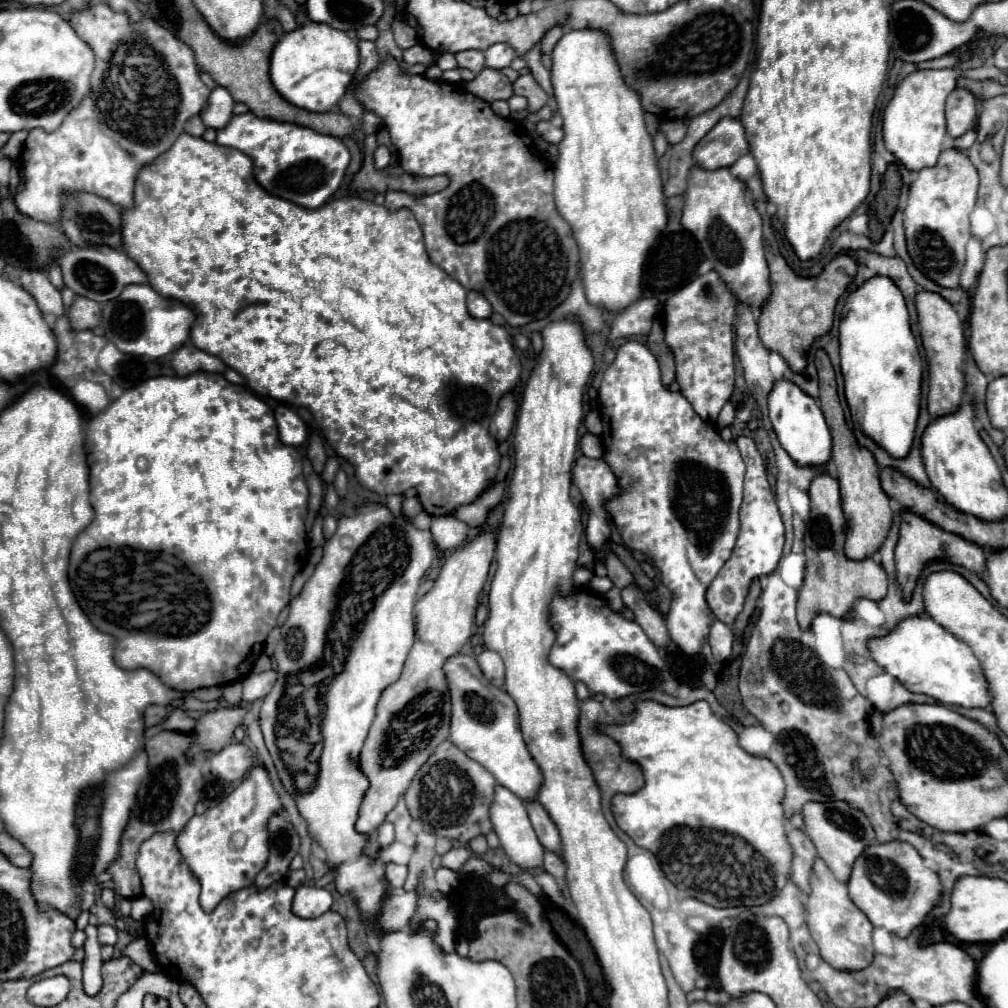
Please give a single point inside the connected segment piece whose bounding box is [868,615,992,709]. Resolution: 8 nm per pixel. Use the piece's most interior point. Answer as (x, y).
(920, 653)

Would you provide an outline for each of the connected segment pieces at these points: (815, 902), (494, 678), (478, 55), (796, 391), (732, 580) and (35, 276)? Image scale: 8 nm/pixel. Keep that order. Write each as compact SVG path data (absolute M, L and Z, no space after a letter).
M816 859L814 867L812 867L812 893L808 897L806 915L808 915L806 921L810 927L812 939L816 941L820 955L828 965L832 965L834 969L840 969L840 971L862 971L872 963L874 925L854 905L854 901L848 895L848 887L834 877L834 873L826 867L826 863L822 859Z
M484 651L476 657L484 677L494 685L494 687L504 687L504 661L496 651Z
M460 51L456 53L458 59L458 67L462 69L470 69L472 73L480 73L480 69L484 69L484 53L482 51Z
M782 379L782 381L776 381L772 393L768 395L768 407L770 407L770 421L780 439L780 445L784 447L784 451L792 457L792 461L796 465L820 467L830 461L832 435L830 435L830 429L824 421L824 415L822 415L816 399L808 397L794 383Z
M738 437L736 439L738 449L746 463L746 479L744 479L744 501L740 509L740 535L736 541L736 547L732 551L732 557L724 563L716 579L710 583L706 591L706 601L710 609L714 611L718 621L724 621L726 625L732 625L736 617L742 613L744 599L750 591L750 585L754 579L762 575L770 575L776 571L778 561L782 557L784 549L784 525L778 513L776 499L772 495L770 483L766 479L766 469L762 455L758 453L754 441L750 437Z
M22 271L20 273L20 285L36 299L36 303L44 315L48 315L48 313L52 313L56 317L64 315L62 295L48 281L48 275L44 271Z

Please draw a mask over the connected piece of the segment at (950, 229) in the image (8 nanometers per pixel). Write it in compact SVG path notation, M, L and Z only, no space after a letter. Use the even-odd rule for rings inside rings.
M950 147L940 153L938 163L930 169L922 169L916 181L910 185L908 205L904 209L904 229L908 255L928 279L946 289L960 285L960 273L966 261L966 243L970 235L970 213L976 205L978 173L970 159Z

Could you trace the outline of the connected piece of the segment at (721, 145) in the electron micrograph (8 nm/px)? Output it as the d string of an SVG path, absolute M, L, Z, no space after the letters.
M734 117L720 119L706 135L698 141L692 151L694 163L700 169L722 169L730 167L738 157L748 153L744 127Z

